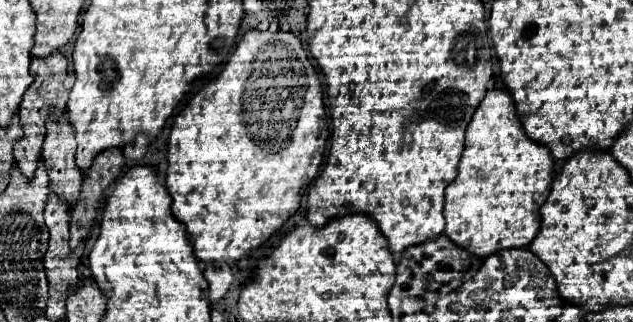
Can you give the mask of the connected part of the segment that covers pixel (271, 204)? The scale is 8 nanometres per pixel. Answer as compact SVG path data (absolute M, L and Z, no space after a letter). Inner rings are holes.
M249 30L241 42L237 44L235 52L231 54L229 62L223 66L221 74L207 82L199 94L195 94L187 106L183 108L183 112L175 118L173 128L171 128L171 136L169 136L169 148L167 148L167 160L169 160L169 174L167 174L167 192L173 198L171 204L171 212L173 216L183 222L187 226L187 232L193 238L193 250L197 260L205 262L205 264L213 264L213 266L223 266L229 264L233 266L233 262L239 262L243 256L249 254L249 250L259 248L263 242L267 242L279 228L283 228L283 224L299 210L301 204L301 196L305 194L305 190L313 184L313 180L319 174L319 168L323 164L325 158L325 150L327 150L327 138L329 138L329 128L327 128L327 114L325 114L325 106L323 106L323 92L321 92L321 82L319 82L319 74L313 68L311 60L307 58L307 52L303 50L299 38L293 32L259 32L259 30Z

